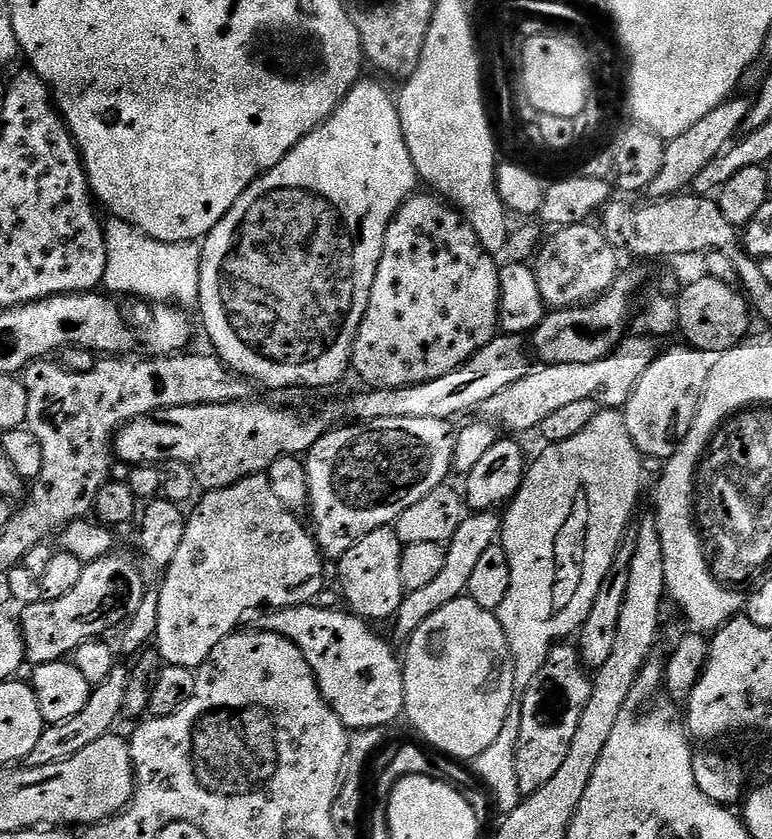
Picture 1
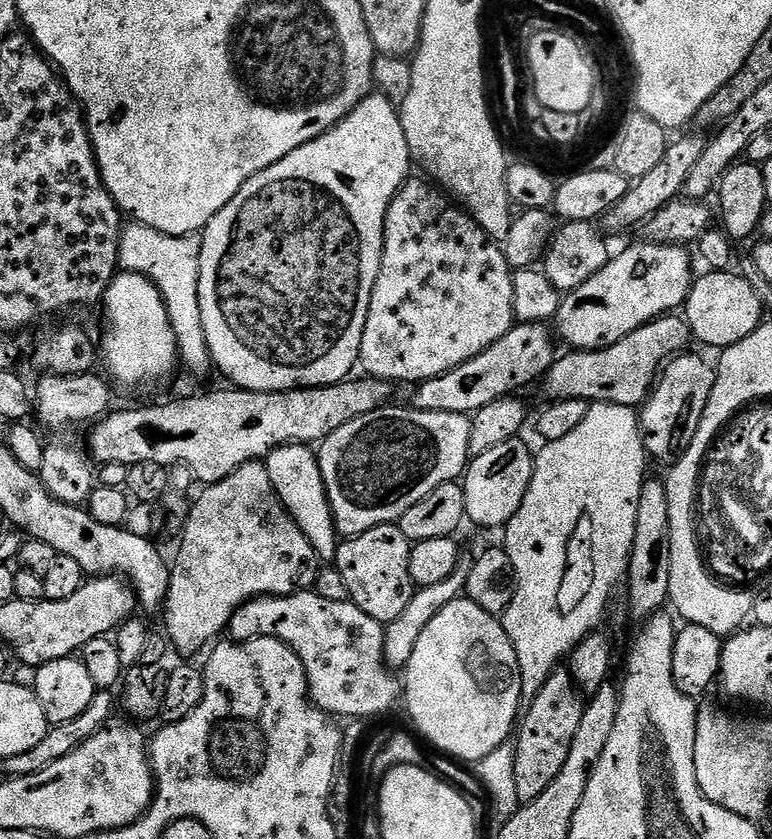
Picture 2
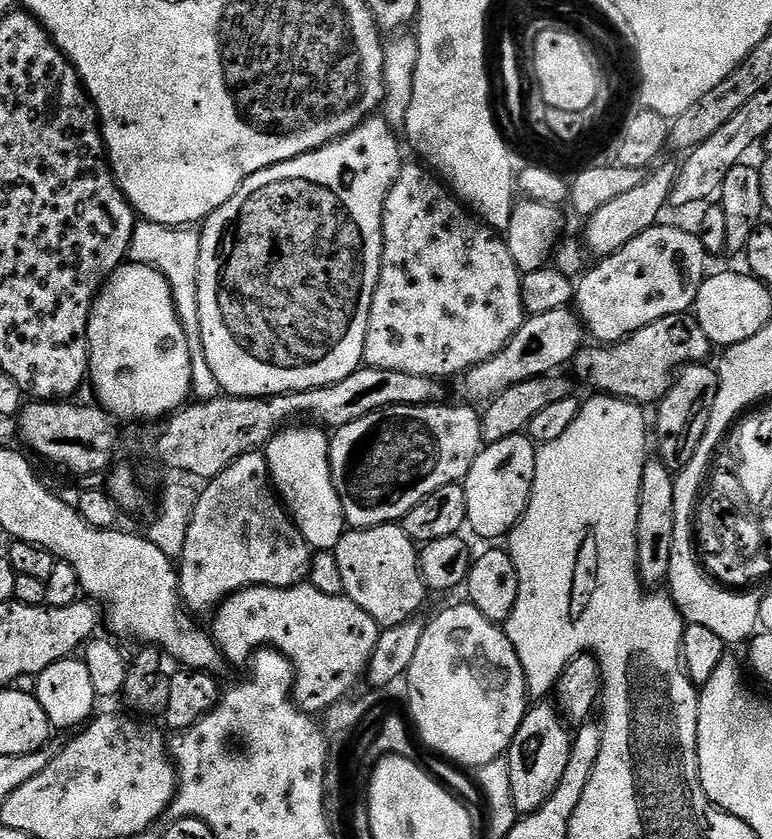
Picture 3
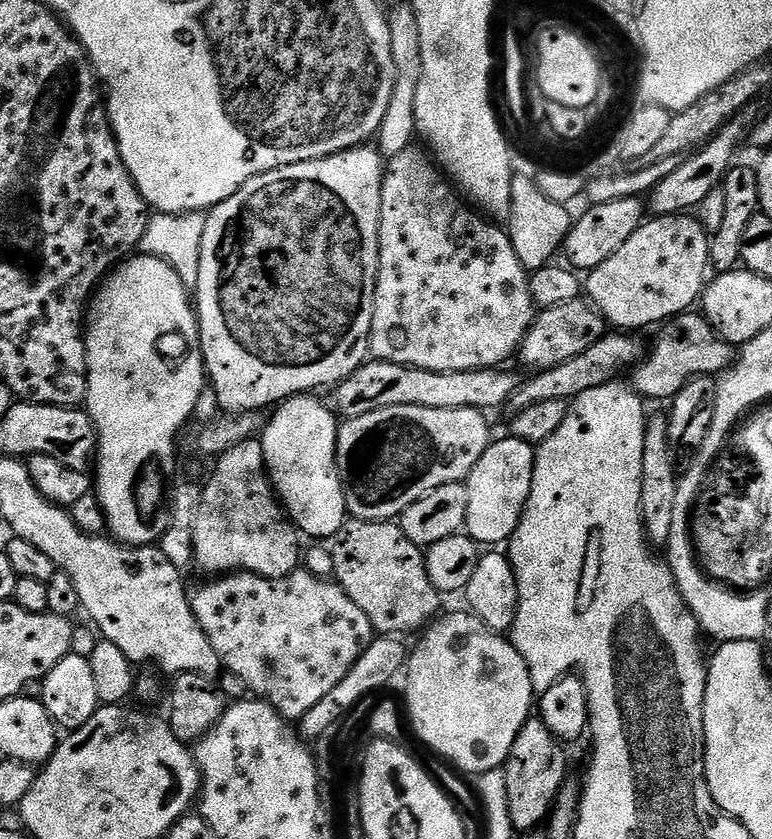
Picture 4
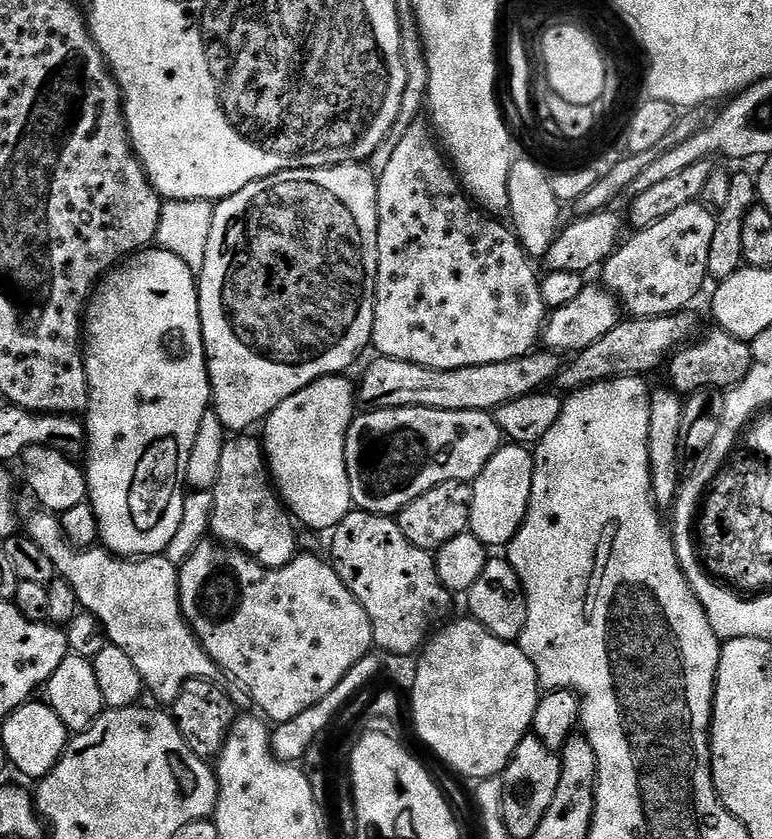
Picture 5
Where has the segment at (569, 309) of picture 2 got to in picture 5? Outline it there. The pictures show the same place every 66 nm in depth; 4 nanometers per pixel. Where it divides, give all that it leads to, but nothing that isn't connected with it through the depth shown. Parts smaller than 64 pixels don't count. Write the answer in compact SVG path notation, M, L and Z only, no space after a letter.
M697 202L681 206L679 210L674 210L674 214L666 214L666 218L662 218L662 222L654 222L654 226L633 231L631 233L633 236L629 240L627 237L604 261L602 265L603 287L616 295L623 311L632 318L670 316L674 312L685 311L689 307L688 303L699 294L704 280L709 279L710 241L714 238L716 217L717 213L713 209Z

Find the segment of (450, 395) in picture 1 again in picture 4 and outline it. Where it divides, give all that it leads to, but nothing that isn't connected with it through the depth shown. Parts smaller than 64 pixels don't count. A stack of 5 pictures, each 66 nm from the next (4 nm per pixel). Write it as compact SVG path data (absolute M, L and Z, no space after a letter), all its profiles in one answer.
M587 299L562 302L562 306L543 309L533 320L526 338L520 344L518 360L521 360L528 370L562 366L562 362L578 358L582 350L590 350L590 346L604 335L606 335L606 321Z

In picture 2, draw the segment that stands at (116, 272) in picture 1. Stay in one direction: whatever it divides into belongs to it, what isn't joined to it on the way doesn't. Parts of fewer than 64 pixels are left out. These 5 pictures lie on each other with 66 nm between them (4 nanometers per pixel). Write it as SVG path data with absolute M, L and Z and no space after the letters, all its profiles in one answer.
M128 222L120 234L119 267L125 272L142 274L154 282L168 308L168 317L176 331L178 360L192 372L212 372L212 355L206 346L206 330L202 330L202 306L198 302L198 278L200 277L199 235L171 236L162 230L154 230L145 224Z

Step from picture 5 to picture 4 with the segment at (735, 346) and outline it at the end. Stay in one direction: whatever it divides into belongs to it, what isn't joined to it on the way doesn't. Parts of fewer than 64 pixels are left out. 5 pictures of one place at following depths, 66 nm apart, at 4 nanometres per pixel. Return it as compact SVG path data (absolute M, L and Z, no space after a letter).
M689 310L673 316L657 332L660 333L650 344L650 351L630 372L631 387L641 398L671 401L696 376L719 377L734 363L733 345L717 336L712 323L699 311Z

